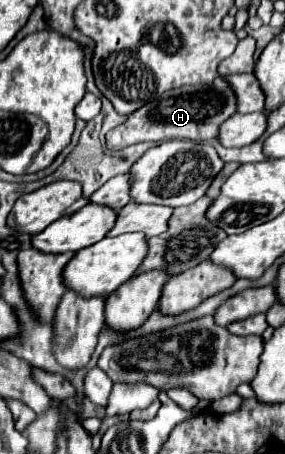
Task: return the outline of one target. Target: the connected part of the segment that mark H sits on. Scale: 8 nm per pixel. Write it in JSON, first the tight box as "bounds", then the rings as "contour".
{"bounds":[106,76,236,150],"contour":[[[218,76],[210,84],[180,86],[168,90],[164,100],[154,100],[128,116],[128,120],[106,134],[108,150],[122,150],[136,142],[160,142],[160,140],[212,140],[218,136],[220,124],[236,112],[236,94],[226,78]]]}

